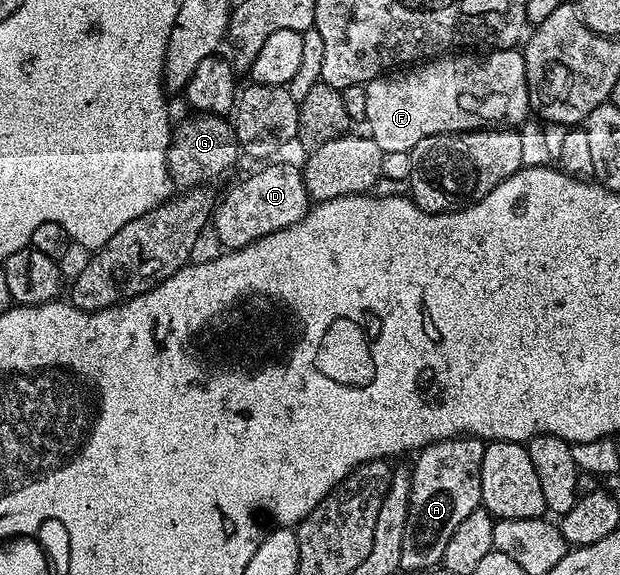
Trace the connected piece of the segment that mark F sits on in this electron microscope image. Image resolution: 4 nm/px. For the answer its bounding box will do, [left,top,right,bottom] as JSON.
[366,49,531,156]

